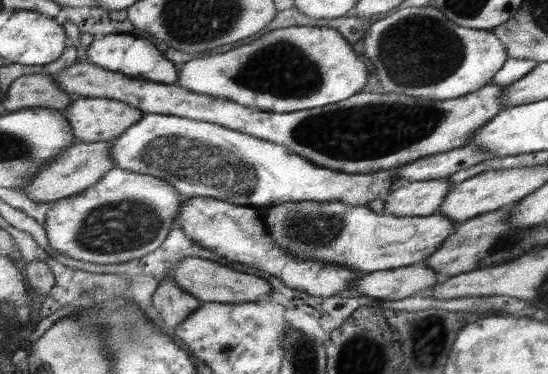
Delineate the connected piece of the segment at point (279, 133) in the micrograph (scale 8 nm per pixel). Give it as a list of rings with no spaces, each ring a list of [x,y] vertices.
[[[76,61],[66,69],[54,74],[57,82],[61,84],[61,90],[70,96],[86,98],[108,98],[126,102],[134,108],[140,109],[145,113],[162,113],[165,115],[178,115],[184,118],[194,120],[213,122],[225,126],[232,130],[244,134],[250,134],[256,138],[274,142],[289,148],[294,154],[306,158],[316,166],[335,169],[336,172],[343,173],[372,173],[378,170],[387,170],[399,165],[405,165],[412,161],[444,151],[452,150],[468,144],[468,141],[474,137],[476,129],[480,129],[486,121],[502,109],[510,106],[502,106],[501,93],[502,86],[490,82],[481,89],[475,90],[471,94],[451,100],[433,100],[411,98],[393,93],[385,94],[368,94],[368,92],[359,92],[347,100],[334,102],[326,106],[315,109],[306,109],[294,111],[293,113],[272,113],[271,111],[259,111],[255,108],[242,106],[238,102],[209,95],[202,95],[187,92],[177,86],[176,83],[164,84],[142,80],[136,77],[130,77],[124,73],[115,73],[114,71],[102,68],[98,65]]]

